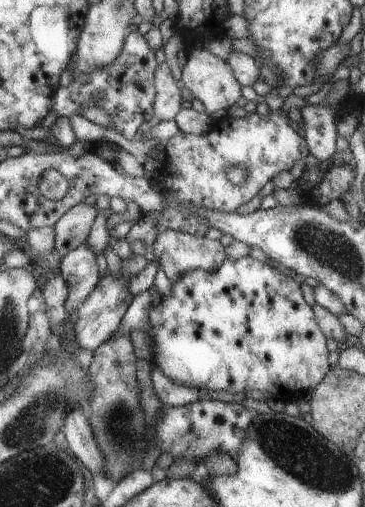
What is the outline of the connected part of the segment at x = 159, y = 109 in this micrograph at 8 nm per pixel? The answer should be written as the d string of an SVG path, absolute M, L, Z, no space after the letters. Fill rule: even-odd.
M165 61L155 67L153 84L155 87L154 118L157 121L172 120L180 111L180 89L176 87L176 81L170 75L170 69Z

